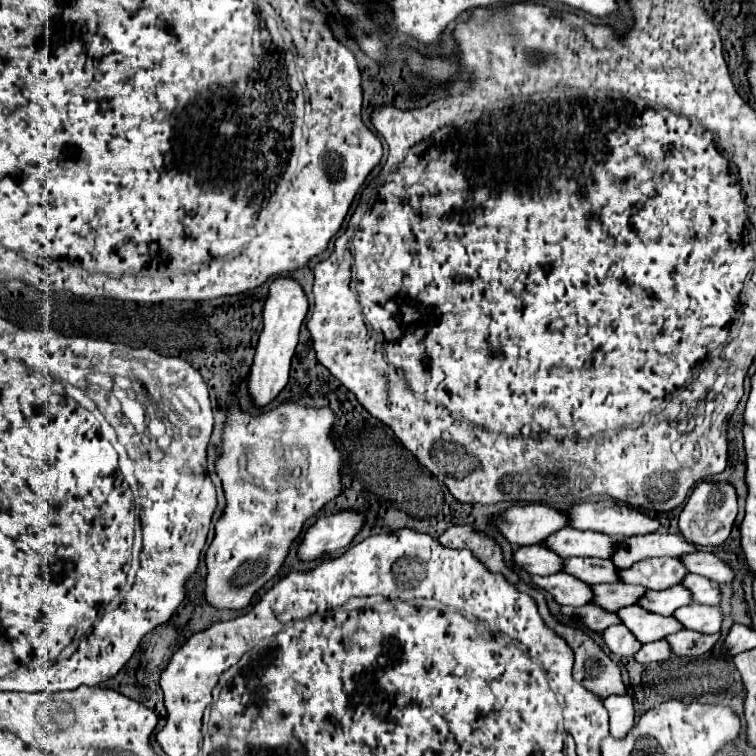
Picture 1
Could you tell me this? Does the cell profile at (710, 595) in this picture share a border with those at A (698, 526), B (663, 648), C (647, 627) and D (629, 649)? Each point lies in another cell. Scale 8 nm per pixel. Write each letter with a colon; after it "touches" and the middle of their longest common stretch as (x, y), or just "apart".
A: apart
B: apart
C: apart
D: apart

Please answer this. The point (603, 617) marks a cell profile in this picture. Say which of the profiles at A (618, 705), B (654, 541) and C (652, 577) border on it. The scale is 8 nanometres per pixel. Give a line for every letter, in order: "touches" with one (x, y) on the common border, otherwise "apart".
A: apart
B: apart
C: apart

